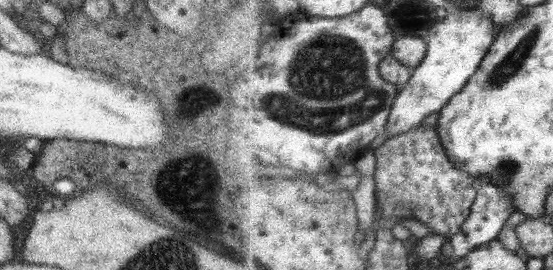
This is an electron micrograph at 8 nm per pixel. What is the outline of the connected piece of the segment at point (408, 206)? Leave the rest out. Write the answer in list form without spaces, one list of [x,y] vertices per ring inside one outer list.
[[[420,125],[410,132],[390,137],[374,153],[377,158],[375,179],[378,215],[417,220],[426,223],[431,234],[438,233],[450,239],[461,232],[464,223],[473,214],[473,206],[479,195],[477,178],[450,159],[437,126],[426,128]]]

